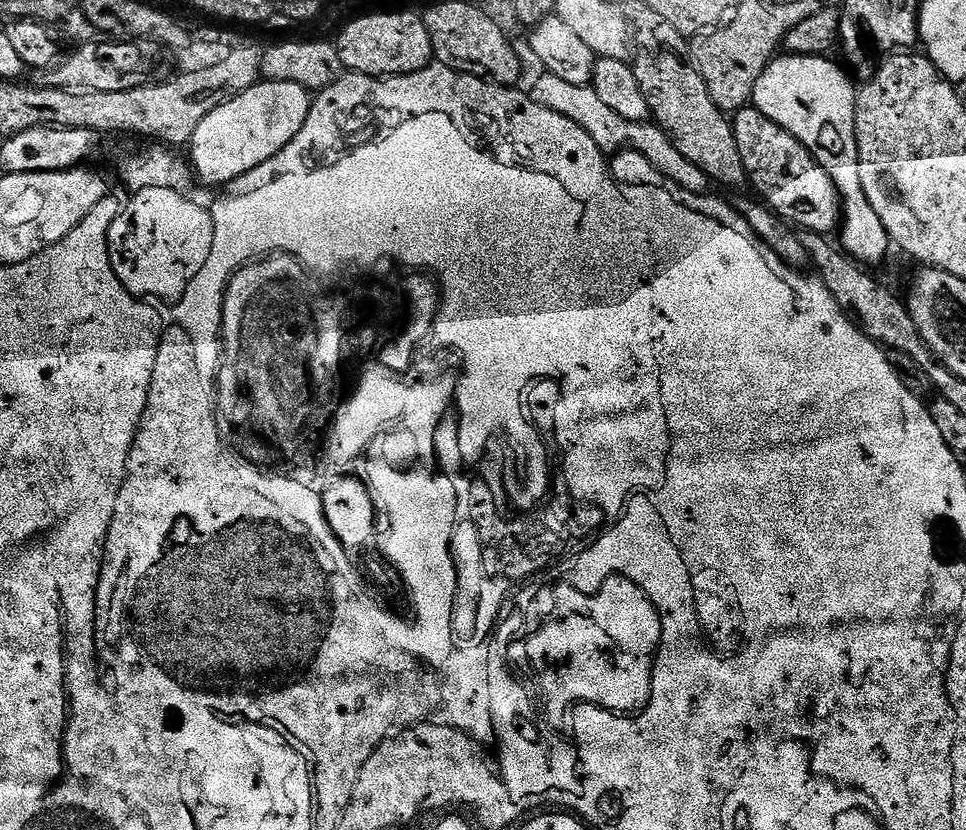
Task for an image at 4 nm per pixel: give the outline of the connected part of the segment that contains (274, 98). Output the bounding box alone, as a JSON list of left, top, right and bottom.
[190,79,310,186]

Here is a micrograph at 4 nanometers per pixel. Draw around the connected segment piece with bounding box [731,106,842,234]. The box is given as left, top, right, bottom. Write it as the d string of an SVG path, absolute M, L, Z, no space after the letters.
M754 106L739 109L731 121L734 142L742 166L748 172L749 185L753 189L756 187L755 195L789 225L804 228L805 233L831 233L831 228L833 231L842 220L840 196L806 146L802 146L802 142L795 140L787 130L766 118L766 114Z

